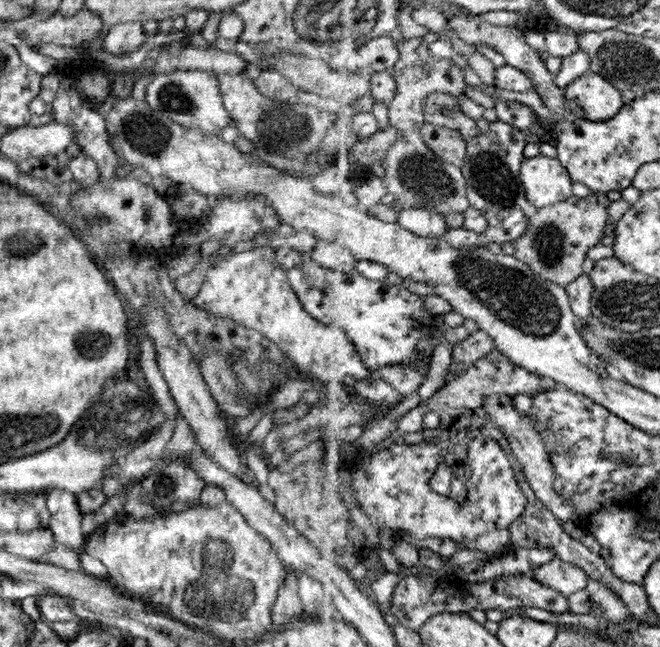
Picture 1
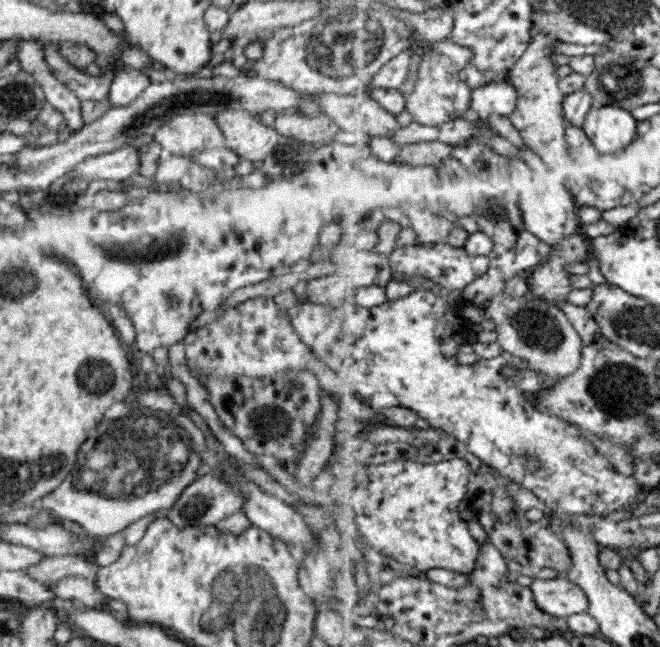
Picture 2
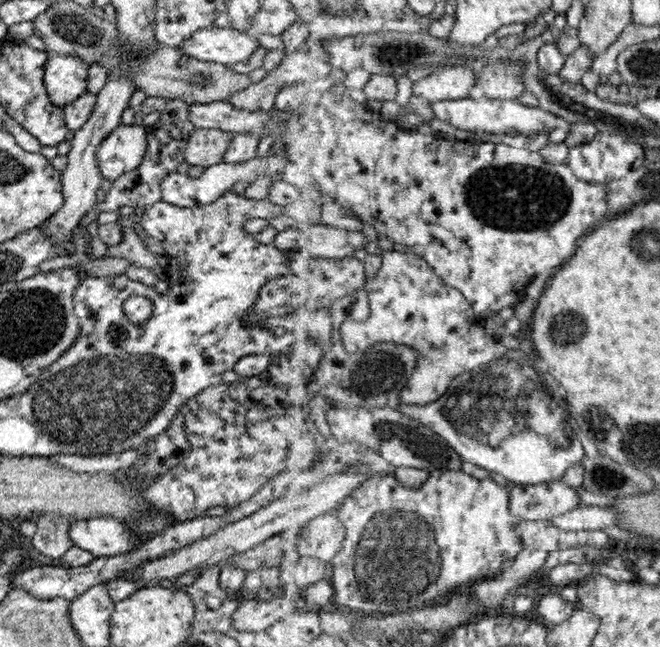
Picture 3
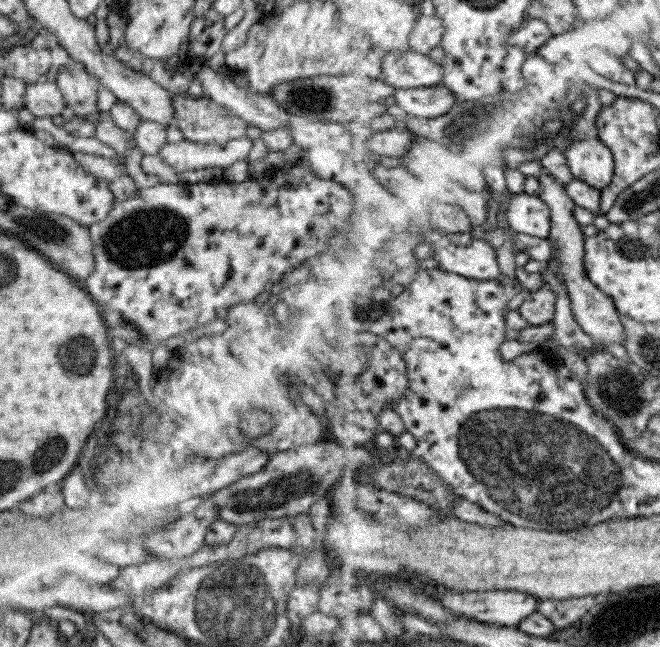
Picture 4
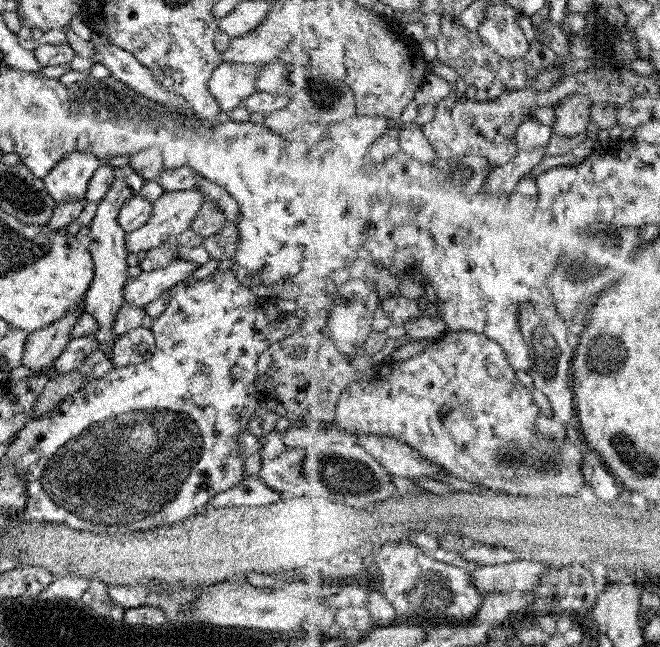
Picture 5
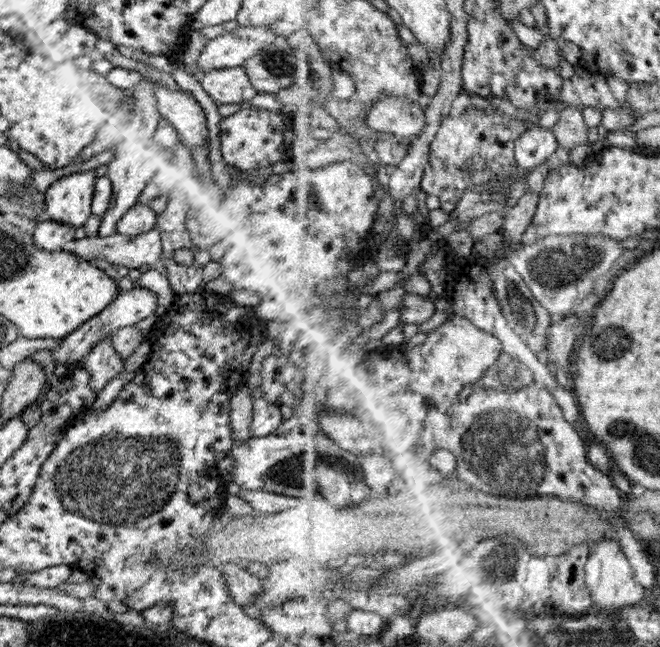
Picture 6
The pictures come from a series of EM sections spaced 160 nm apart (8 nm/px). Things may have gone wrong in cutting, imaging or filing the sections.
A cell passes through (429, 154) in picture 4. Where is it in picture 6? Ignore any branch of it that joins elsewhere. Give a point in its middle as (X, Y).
(120, 250)

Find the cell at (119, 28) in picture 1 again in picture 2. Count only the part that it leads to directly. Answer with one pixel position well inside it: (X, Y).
(126, 84)

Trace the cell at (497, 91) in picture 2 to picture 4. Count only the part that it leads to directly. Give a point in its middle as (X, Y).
(431, 102)

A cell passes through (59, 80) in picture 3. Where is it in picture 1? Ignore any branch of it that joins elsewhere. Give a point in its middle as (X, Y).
(590, 98)

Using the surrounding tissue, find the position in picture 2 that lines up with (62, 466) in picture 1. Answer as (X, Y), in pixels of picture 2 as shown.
(79, 506)

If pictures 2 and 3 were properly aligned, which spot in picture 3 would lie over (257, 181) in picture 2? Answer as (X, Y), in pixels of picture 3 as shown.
(412, 133)

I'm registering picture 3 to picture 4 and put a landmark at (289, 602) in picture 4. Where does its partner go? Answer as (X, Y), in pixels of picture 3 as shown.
(349, 547)

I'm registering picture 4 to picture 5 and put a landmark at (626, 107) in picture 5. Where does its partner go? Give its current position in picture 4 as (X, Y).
(32, 104)

